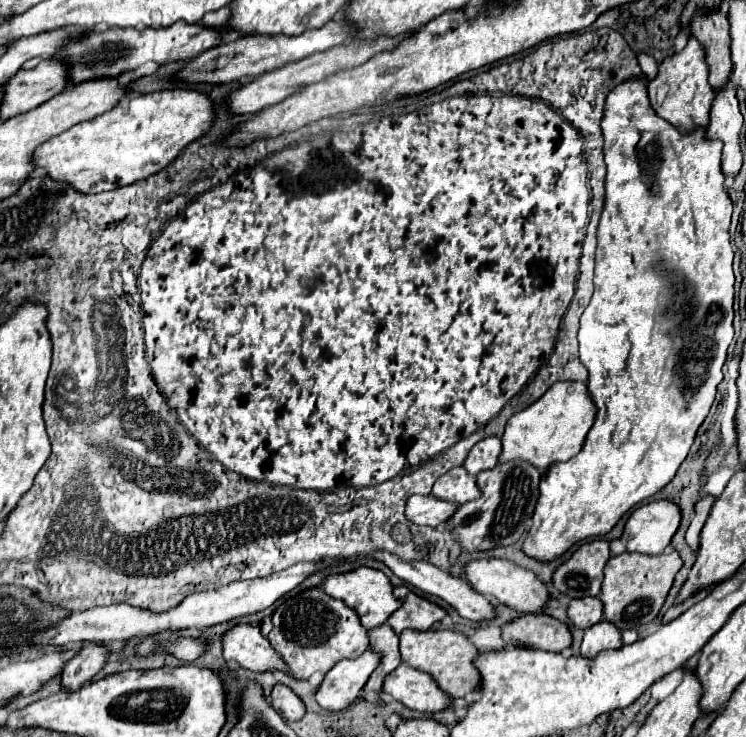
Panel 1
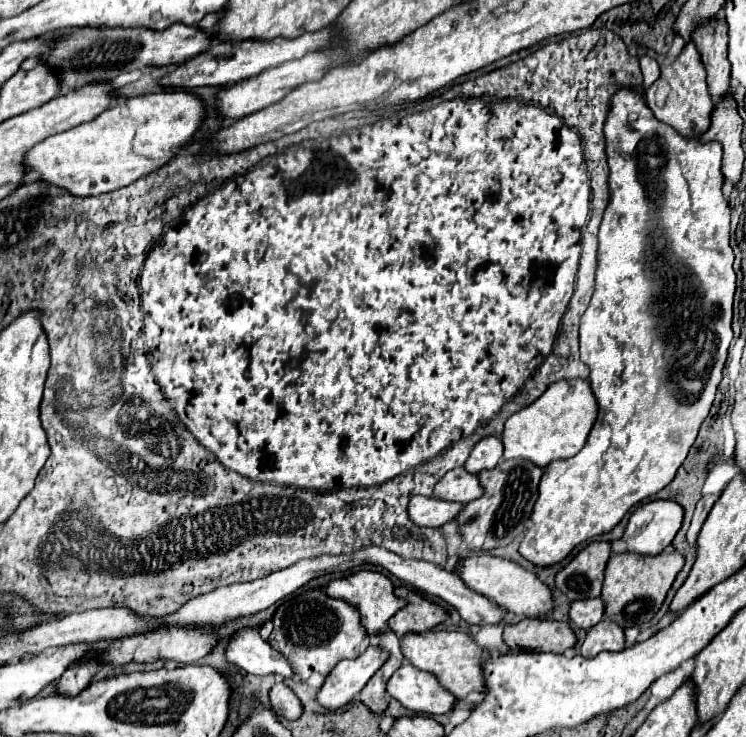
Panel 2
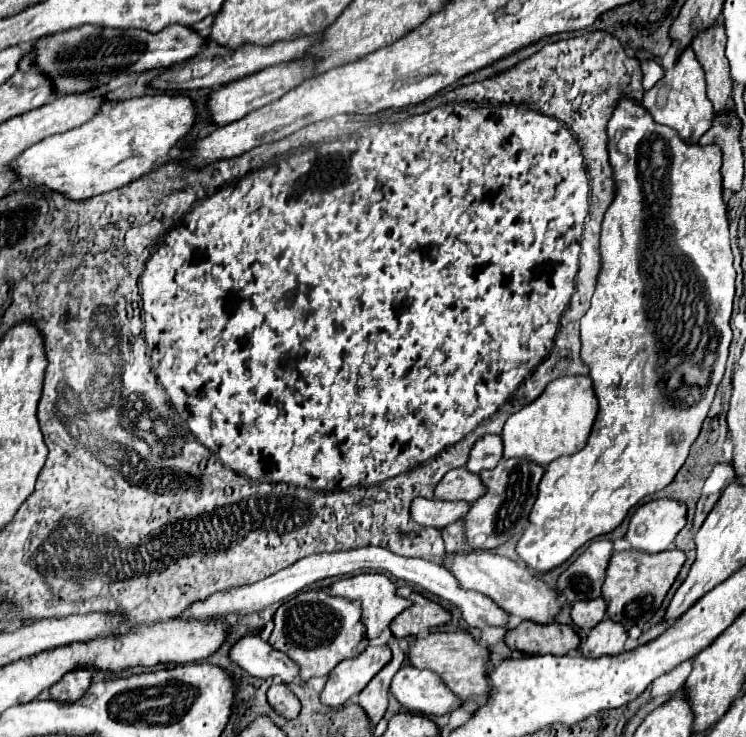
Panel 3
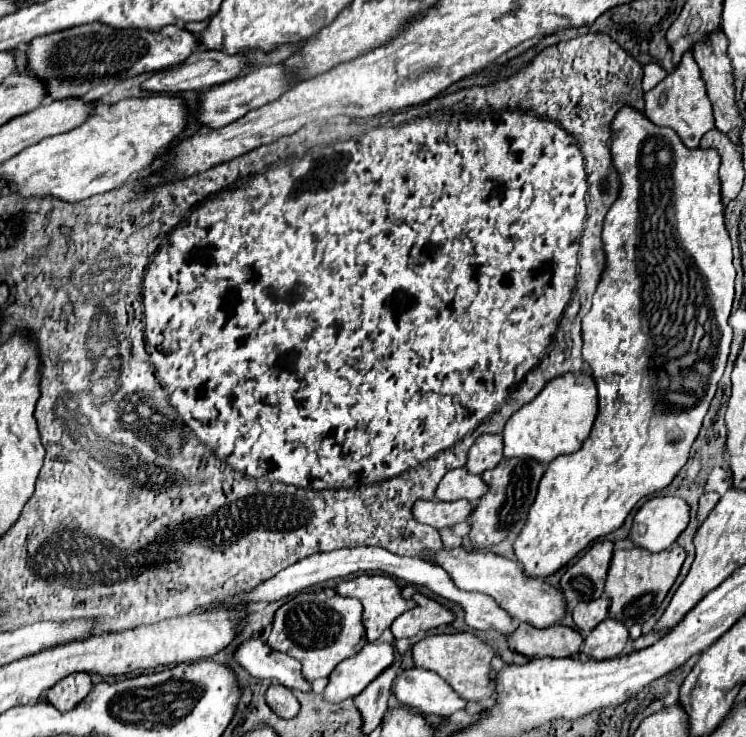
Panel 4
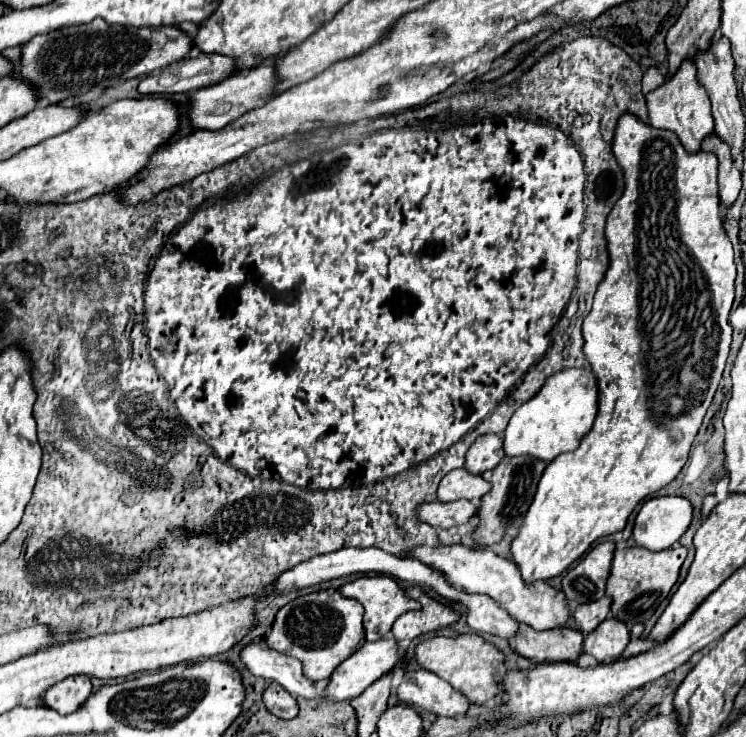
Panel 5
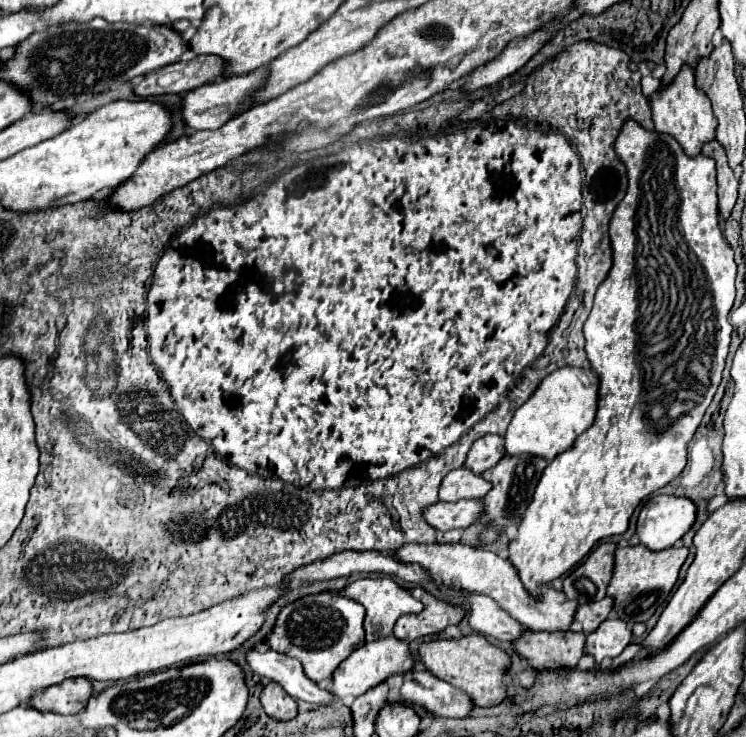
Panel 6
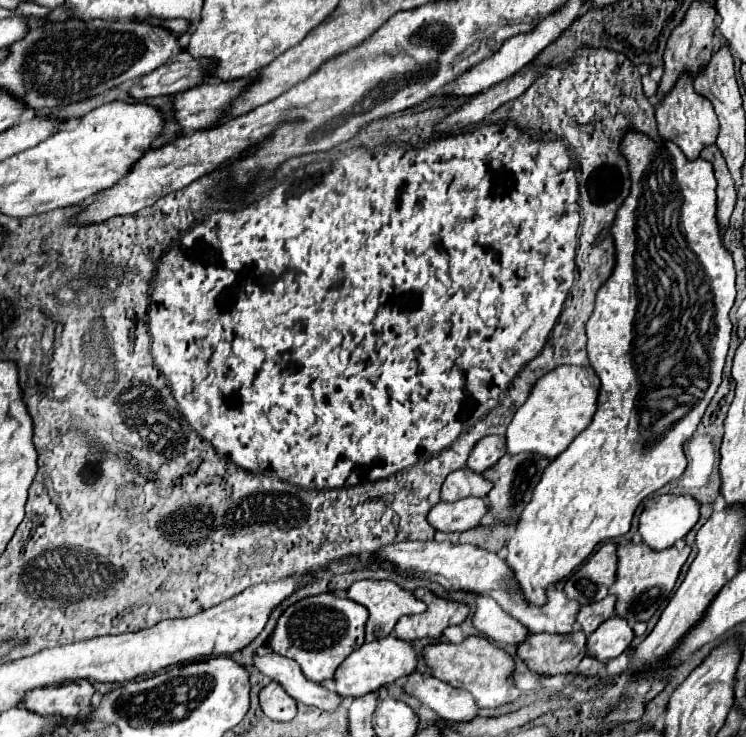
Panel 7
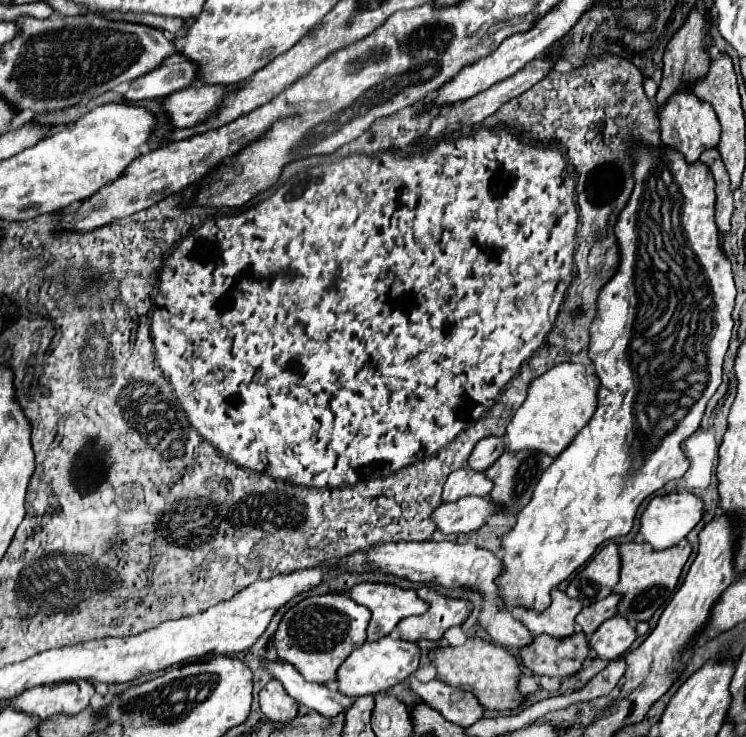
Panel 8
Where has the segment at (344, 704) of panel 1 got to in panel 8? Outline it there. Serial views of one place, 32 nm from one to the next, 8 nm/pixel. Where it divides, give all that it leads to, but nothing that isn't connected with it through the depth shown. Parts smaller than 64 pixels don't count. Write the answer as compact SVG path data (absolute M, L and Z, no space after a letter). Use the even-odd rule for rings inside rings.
M384 636L376 642L366 642L360 648L356 648L338 668L336 682L338 692L350 698L366 696L366 694L378 694L382 690L388 690L390 686L398 684L400 680L408 678L412 672L416 672L420 662L420 650L416 642L406 642L398 636Z

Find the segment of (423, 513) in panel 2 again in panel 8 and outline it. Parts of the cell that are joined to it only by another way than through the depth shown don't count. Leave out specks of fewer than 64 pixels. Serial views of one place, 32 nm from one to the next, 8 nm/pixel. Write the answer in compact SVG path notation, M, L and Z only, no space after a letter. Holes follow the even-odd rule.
M464 496L458 502L442 502L432 512L432 522L444 534L468 534L484 526L484 518L494 514L496 506L488 498Z

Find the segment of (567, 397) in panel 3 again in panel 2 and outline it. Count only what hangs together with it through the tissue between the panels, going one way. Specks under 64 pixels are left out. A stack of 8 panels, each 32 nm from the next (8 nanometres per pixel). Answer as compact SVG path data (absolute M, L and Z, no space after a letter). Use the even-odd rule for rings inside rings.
M560 380L550 384L534 404L522 408L506 420L502 434L502 460L524 458L532 460L538 468L546 468L552 460L566 460L568 456L574 456L586 444L596 412L598 406L588 380Z

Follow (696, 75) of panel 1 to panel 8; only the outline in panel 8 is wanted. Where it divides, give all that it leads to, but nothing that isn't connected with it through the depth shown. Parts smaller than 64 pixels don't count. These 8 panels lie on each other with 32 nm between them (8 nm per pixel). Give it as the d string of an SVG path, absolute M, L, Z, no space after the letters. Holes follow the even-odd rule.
M690 86L678 88L670 96L670 100L666 100L658 108L658 120L660 120L662 142L666 146L674 146L676 150L680 150L686 156L688 162L696 162L706 148L718 146L718 140L720 140L720 122L716 120L716 114L712 112L712 108L708 108L708 104L704 104L704 100L700 100L692 92Z

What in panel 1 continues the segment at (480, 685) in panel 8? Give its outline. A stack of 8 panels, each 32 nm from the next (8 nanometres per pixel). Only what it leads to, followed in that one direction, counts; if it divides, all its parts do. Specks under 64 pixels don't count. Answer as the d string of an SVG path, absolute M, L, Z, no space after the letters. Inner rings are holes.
M404 630L400 634L402 662L428 672L436 680L436 684L440 684L440 690L448 692L452 698L464 698L478 686L480 672L472 664L476 652L476 646L470 644L464 634L454 630Z

